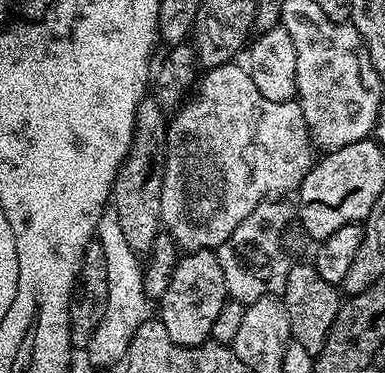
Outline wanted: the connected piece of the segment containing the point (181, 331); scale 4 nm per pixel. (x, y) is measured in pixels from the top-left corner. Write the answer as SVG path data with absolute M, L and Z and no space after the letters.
M193 249L177 260L170 287L166 287L166 295L162 295L158 302L158 319L176 345L202 345L211 338L214 319L218 319L218 311L222 311L227 300L226 281L215 252Z

